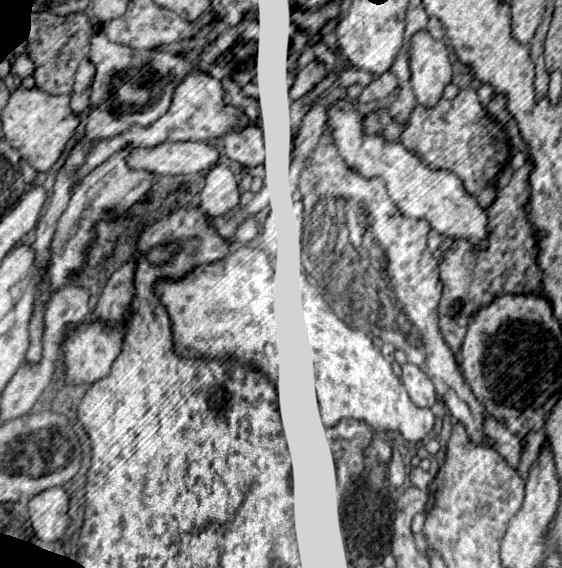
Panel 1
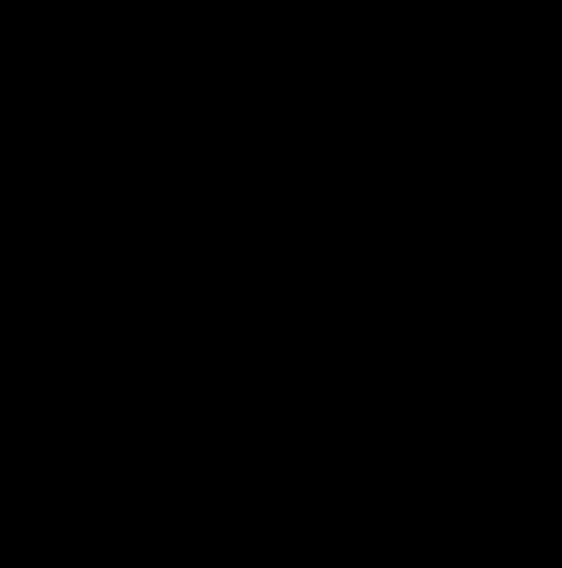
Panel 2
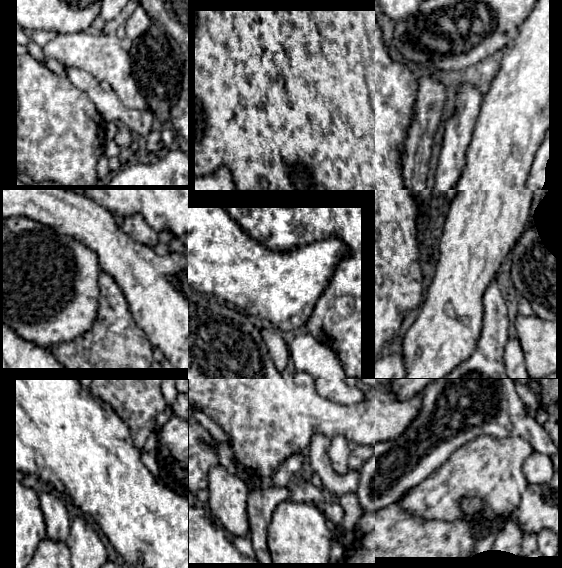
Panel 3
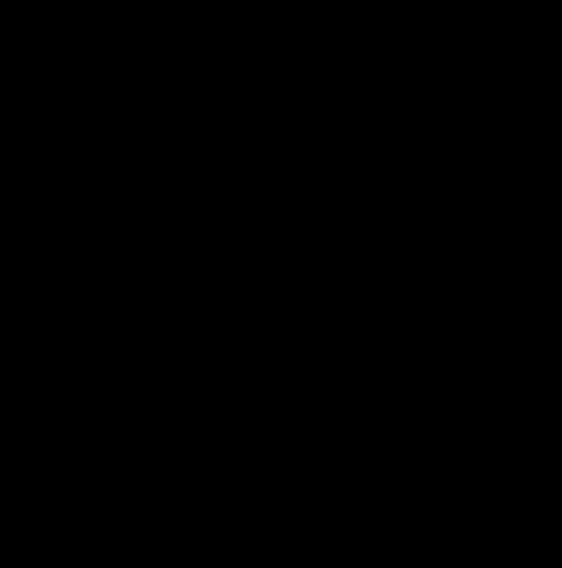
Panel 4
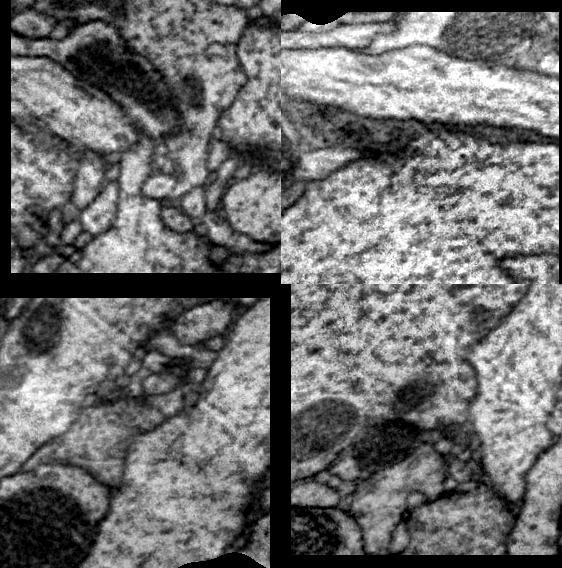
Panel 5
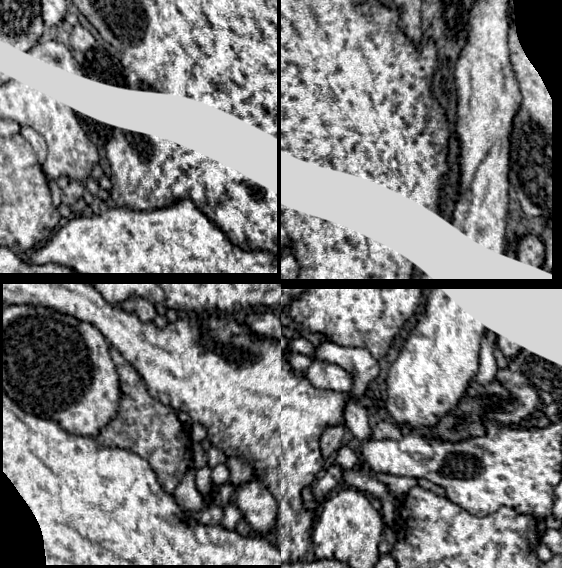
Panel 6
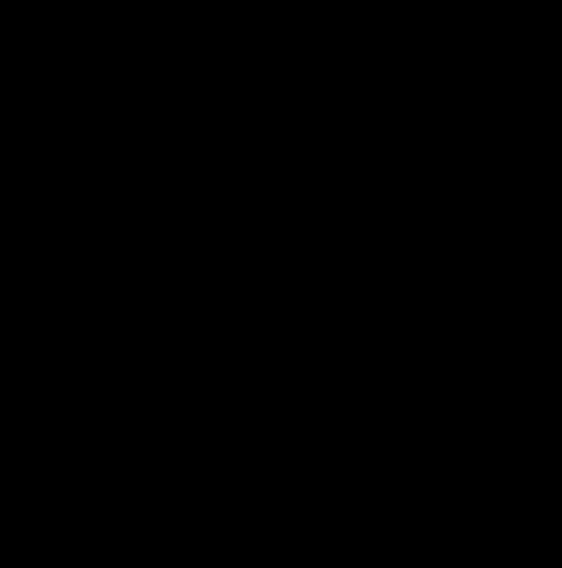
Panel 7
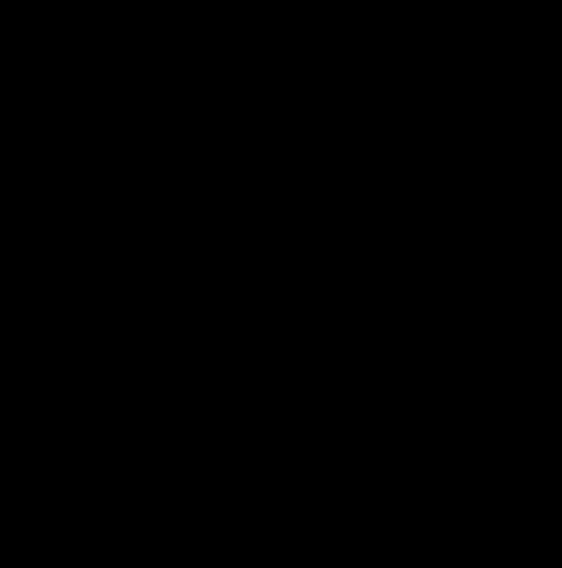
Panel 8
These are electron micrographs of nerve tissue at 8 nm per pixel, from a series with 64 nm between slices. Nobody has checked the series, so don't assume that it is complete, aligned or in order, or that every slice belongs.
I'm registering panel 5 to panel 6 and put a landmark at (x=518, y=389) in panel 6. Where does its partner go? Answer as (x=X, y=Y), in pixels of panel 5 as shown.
(x=77, y=24)

